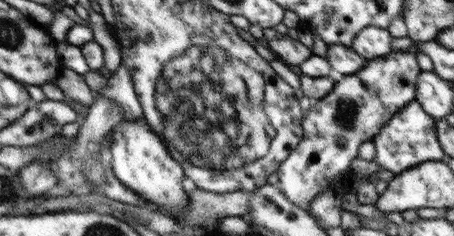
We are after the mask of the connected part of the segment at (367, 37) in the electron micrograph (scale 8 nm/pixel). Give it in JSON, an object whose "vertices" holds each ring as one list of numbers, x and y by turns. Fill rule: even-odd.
{"vertices":[[374,25,366,26,354,38,351,50,367,61,384,57,393,51,391,48,392,39,388,29]]}

